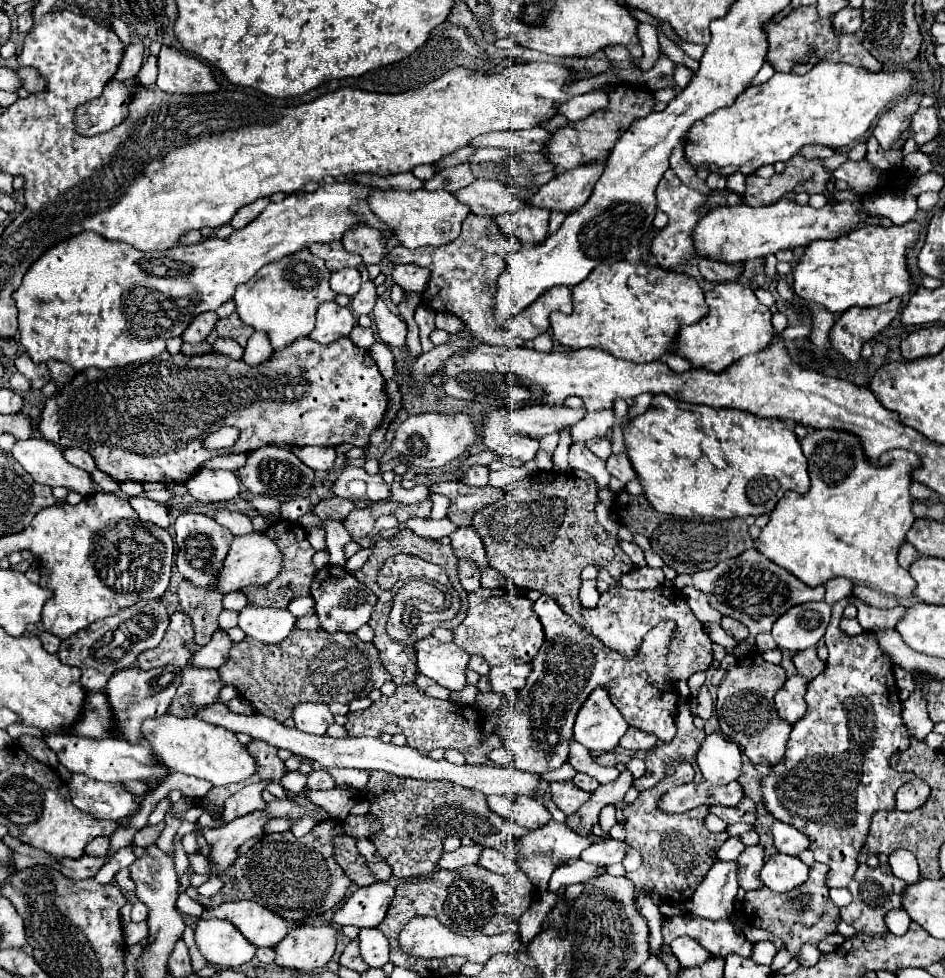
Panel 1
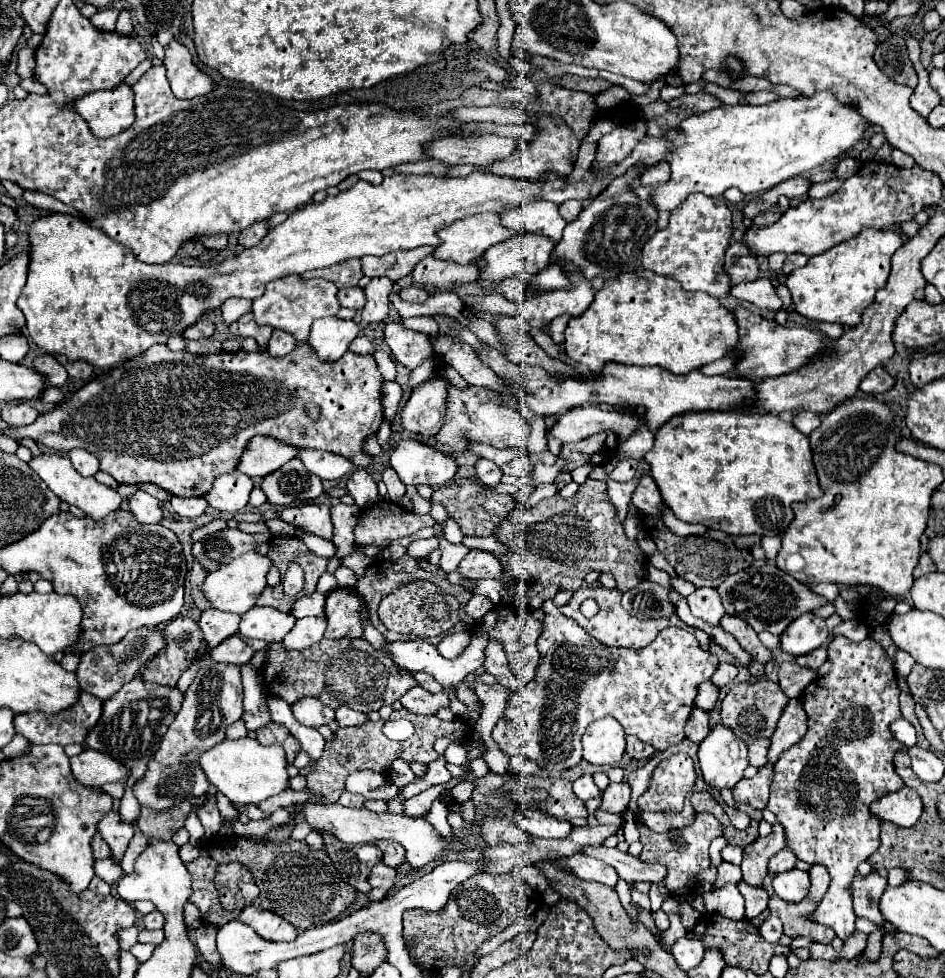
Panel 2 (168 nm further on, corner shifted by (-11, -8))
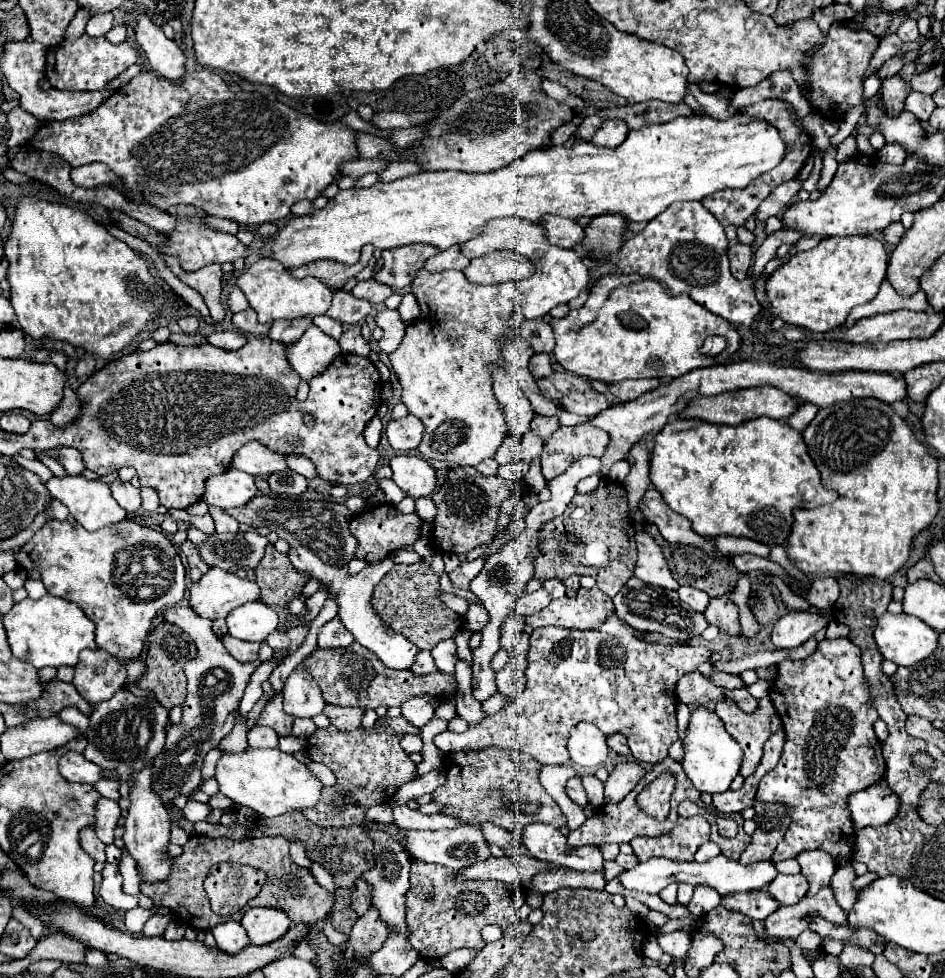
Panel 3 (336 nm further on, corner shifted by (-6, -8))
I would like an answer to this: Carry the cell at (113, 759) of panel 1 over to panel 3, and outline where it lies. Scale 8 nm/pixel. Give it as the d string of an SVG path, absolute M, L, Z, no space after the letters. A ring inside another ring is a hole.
M70 751L60 759L60 775L74 783L94 785L96 781L100 781L102 769L96 763L88 761L84 755Z

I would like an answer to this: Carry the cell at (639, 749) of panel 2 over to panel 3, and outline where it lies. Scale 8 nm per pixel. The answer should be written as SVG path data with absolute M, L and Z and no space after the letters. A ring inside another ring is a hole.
M620 733L608 737L608 747L610 747L612 751L616 751L618 755L626 755L626 757L630 757L630 749L628 749L628 745L626 745L626 737L620 735Z

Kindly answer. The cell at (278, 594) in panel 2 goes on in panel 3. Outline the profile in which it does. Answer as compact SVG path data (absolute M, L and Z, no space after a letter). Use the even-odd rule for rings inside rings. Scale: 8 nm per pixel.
M268 543L268 547L264 551L264 559L256 567L254 577L256 577L256 583L260 587L260 601L264 605L268 605L268 607L274 607L274 609L286 607L294 597L298 597L302 593L302 587L308 583L308 575L300 573L292 565L292 561L288 559L288 555L286 553L278 553L272 543Z

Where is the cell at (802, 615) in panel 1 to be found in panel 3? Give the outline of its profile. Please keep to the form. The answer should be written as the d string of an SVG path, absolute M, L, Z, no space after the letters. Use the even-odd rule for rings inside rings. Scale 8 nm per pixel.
M790 611L772 627L772 643L778 649L794 649L828 625L828 618L808 611Z

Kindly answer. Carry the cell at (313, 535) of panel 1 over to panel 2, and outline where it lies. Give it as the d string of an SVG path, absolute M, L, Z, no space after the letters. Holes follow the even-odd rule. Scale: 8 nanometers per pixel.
M339 566L335 572L334 576L337 580L337 588L351 588L355 587L357 582L356 577L354 576L353 572L345 566Z

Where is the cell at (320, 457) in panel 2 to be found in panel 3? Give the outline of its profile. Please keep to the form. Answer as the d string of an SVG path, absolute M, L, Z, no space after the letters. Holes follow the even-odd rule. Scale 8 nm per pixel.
M288 455L288 457L286 457L286 463L288 463L288 467L290 467L292 471L296 471L296 473L308 477L308 479L318 477L316 465L310 463L310 459L306 459L306 457L302 457L302 455Z

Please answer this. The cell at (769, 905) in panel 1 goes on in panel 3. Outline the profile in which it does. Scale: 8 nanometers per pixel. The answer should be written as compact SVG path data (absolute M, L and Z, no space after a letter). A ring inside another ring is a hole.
M820 849L814 851L804 851L796 857L802 867L802 875L808 879L810 889L806 895L816 895L822 887L826 887L836 871L836 865L832 863L832 857Z

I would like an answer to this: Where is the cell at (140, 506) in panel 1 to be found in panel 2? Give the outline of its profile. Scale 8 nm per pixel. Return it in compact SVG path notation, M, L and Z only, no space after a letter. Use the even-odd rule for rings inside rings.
M135 491L127 503L129 503L129 509L135 515L135 519L141 523L159 523L163 517L159 501L145 491Z

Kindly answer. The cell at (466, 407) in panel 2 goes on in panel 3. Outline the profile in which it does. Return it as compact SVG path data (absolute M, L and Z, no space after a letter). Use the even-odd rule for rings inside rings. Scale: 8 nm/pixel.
M424 269L412 281L412 293L420 303L420 317L414 325L406 327L406 335L396 351L388 355L392 369L402 385L402 401L408 407L408 413L422 419L426 431L418 451L426 459L440 459L450 461L454 465L476 465L486 457L492 457L504 437L510 433L504 407L496 401L492 391L492 377L486 369L488 363L502 365L500 359L500 343L498 337L506 333L516 333L520 339L528 341L534 351L538 353L552 353L554 349L554 333L552 325L544 319L526 319L522 325L514 325L510 319L510 311L514 309L514 301L520 299L520 291L516 289L514 281L496 283L496 285L478 285L470 283L464 273L460 271L442 271L442 273L428 273Z

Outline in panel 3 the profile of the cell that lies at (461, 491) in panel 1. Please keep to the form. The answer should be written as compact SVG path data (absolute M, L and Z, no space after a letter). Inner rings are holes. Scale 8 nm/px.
M454 467L450 473L448 473L448 481L436 489L432 493L432 501L436 503L436 517L434 517L434 535L432 535L432 543L436 549L442 549L446 553L468 553L472 551L474 547L482 545L482 543L488 543L492 541L492 537L496 535L498 531L498 515L500 515L500 505L514 495L514 491L518 489L518 483L512 483L512 481L506 481L498 475L494 477L484 477L480 475L474 467Z

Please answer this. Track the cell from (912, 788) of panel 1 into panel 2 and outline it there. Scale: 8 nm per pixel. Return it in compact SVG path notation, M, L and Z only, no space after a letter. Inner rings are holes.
M903 787L901 791L893 791L873 801L869 809L881 821L889 821L897 827L913 827L921 817L923 803L917 791Z

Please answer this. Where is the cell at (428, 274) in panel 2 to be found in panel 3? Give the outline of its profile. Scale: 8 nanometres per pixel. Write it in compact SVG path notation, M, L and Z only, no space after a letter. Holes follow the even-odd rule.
M452 245L450 249L446 251L440 251L438 255L430 257L426 263L424 263L424 269L426 271L446 271L446 269L458 269L458 271L464 271L468 267L468 259L460 255L460 245Z

